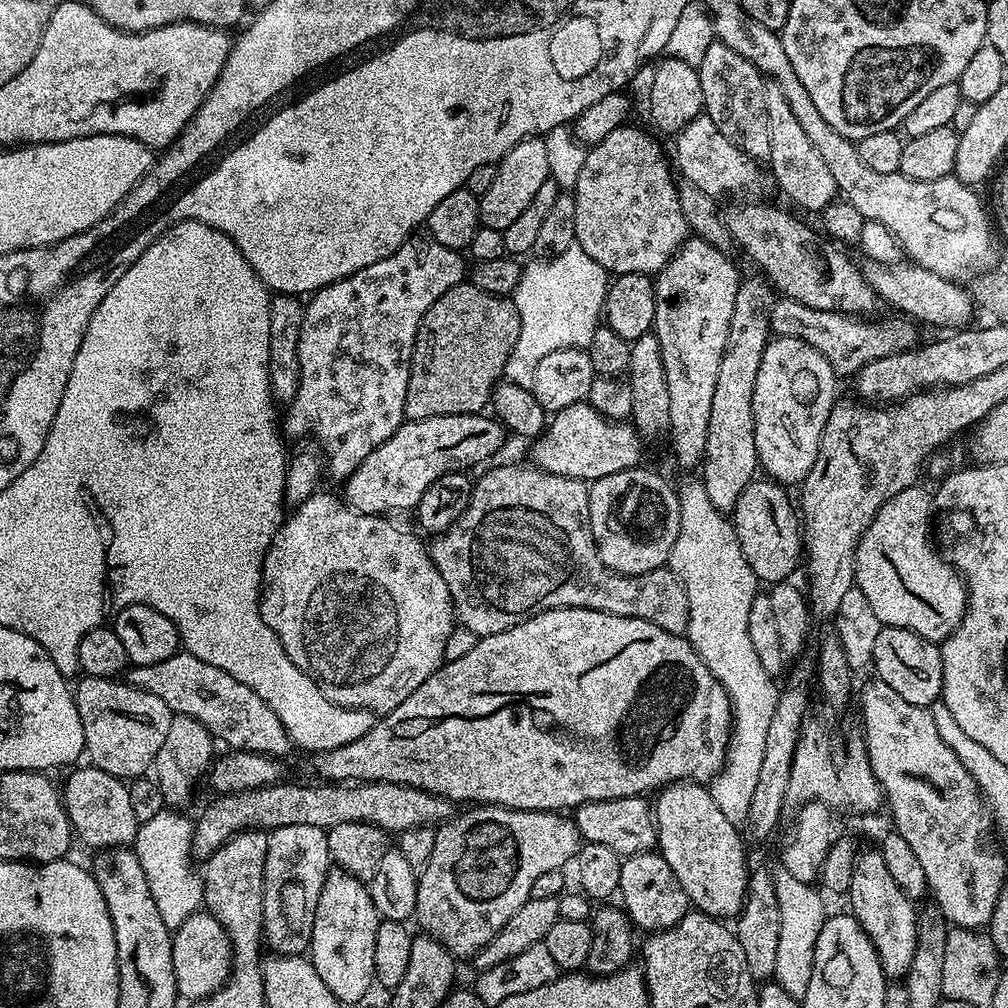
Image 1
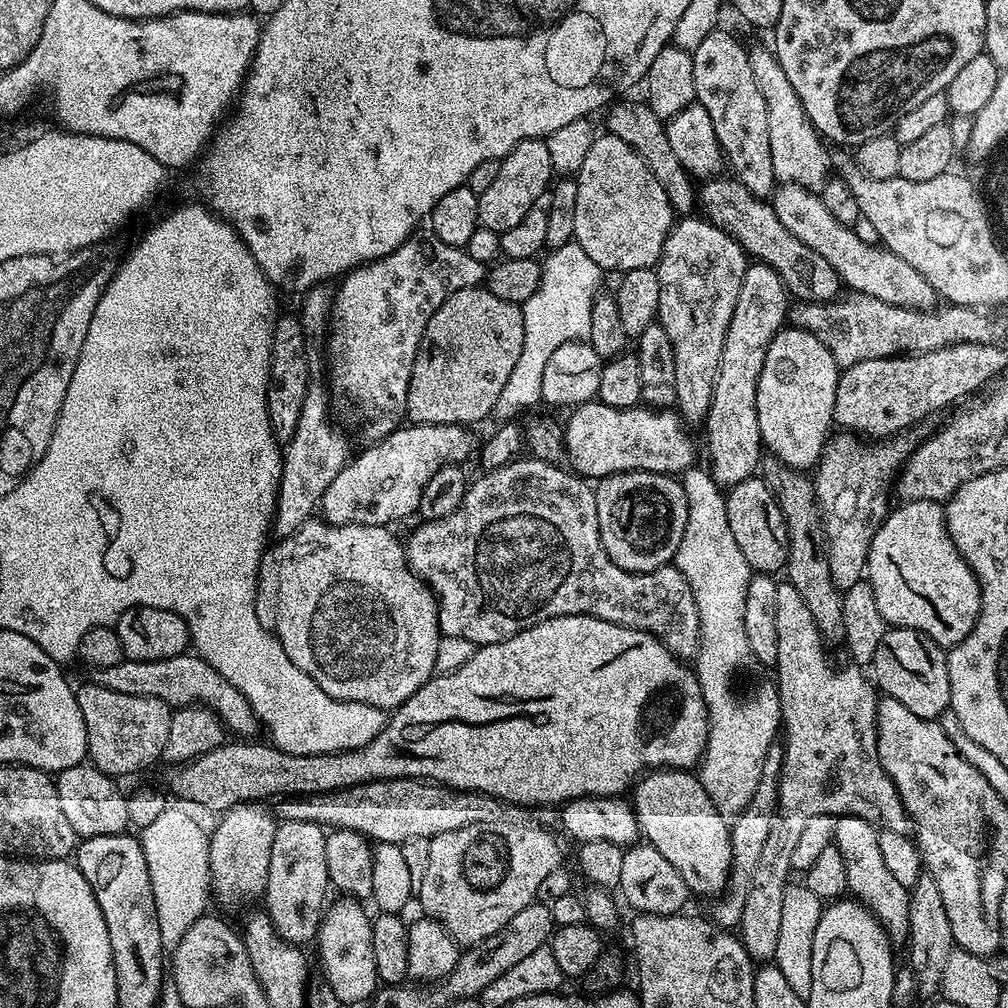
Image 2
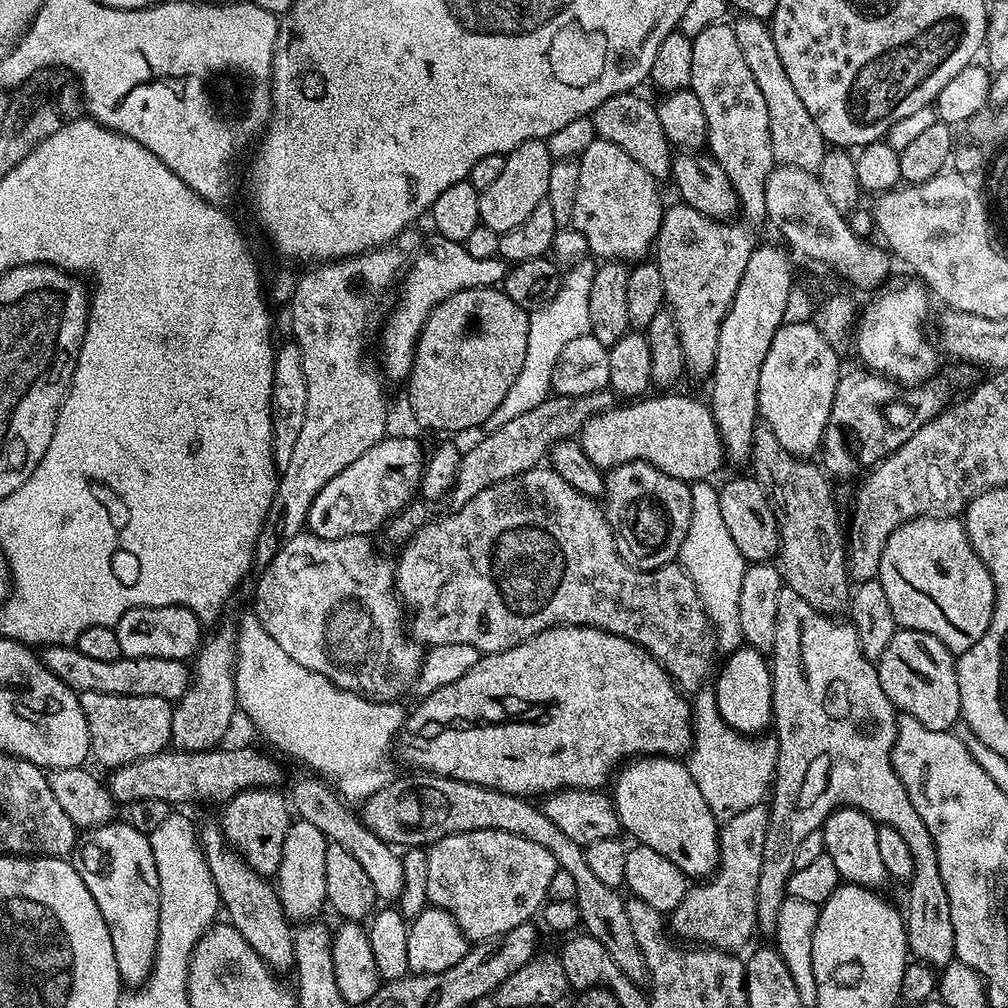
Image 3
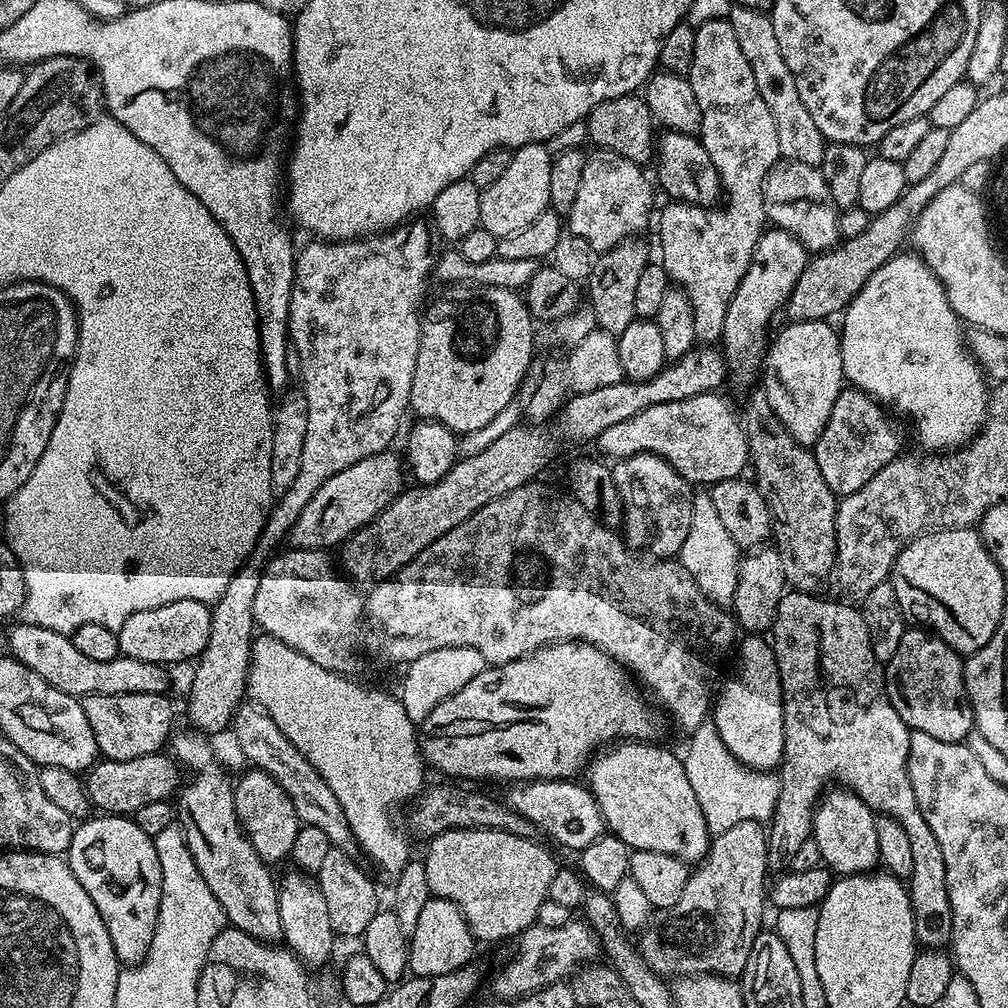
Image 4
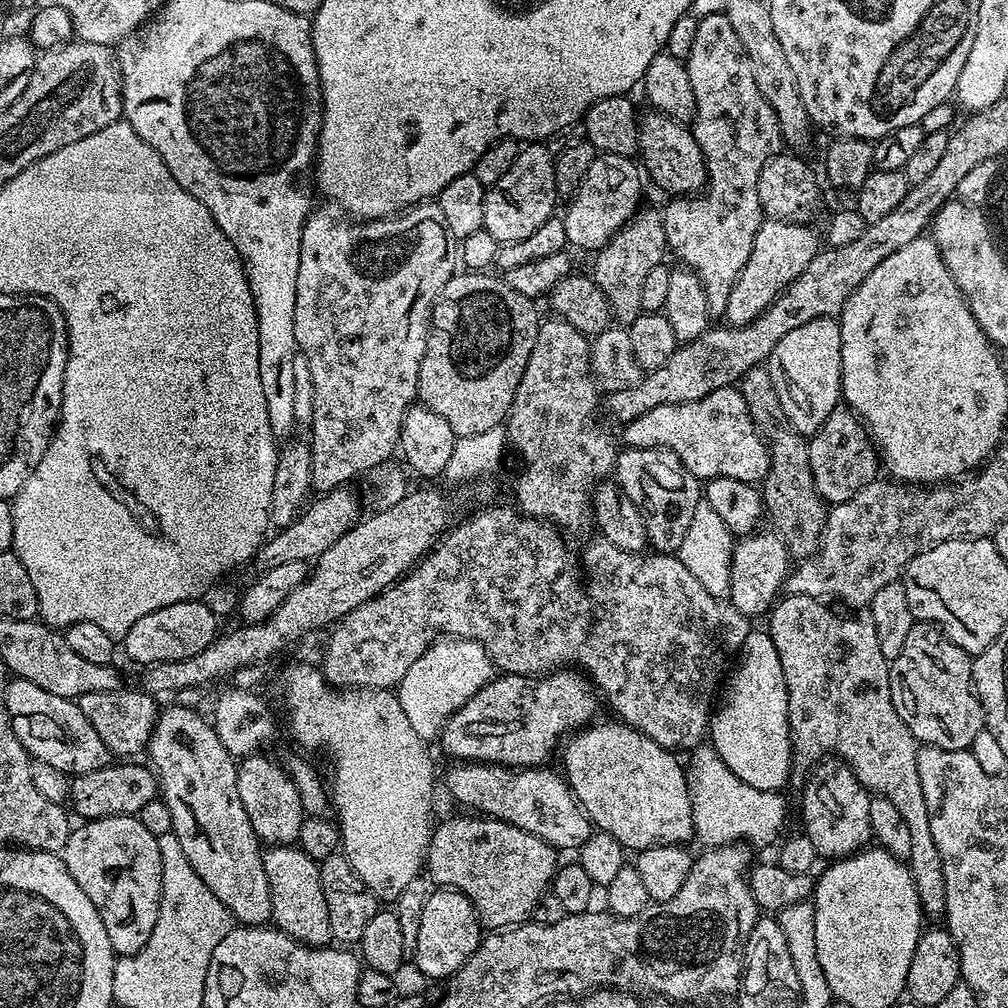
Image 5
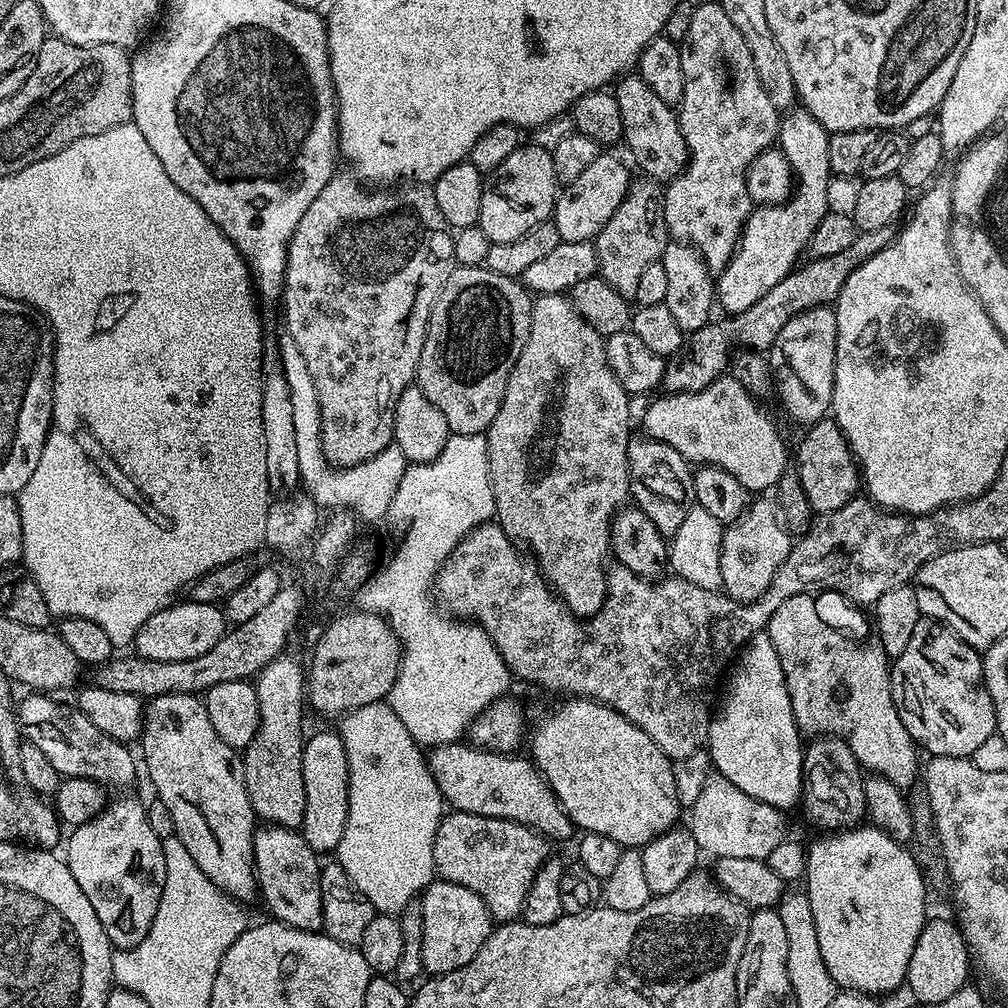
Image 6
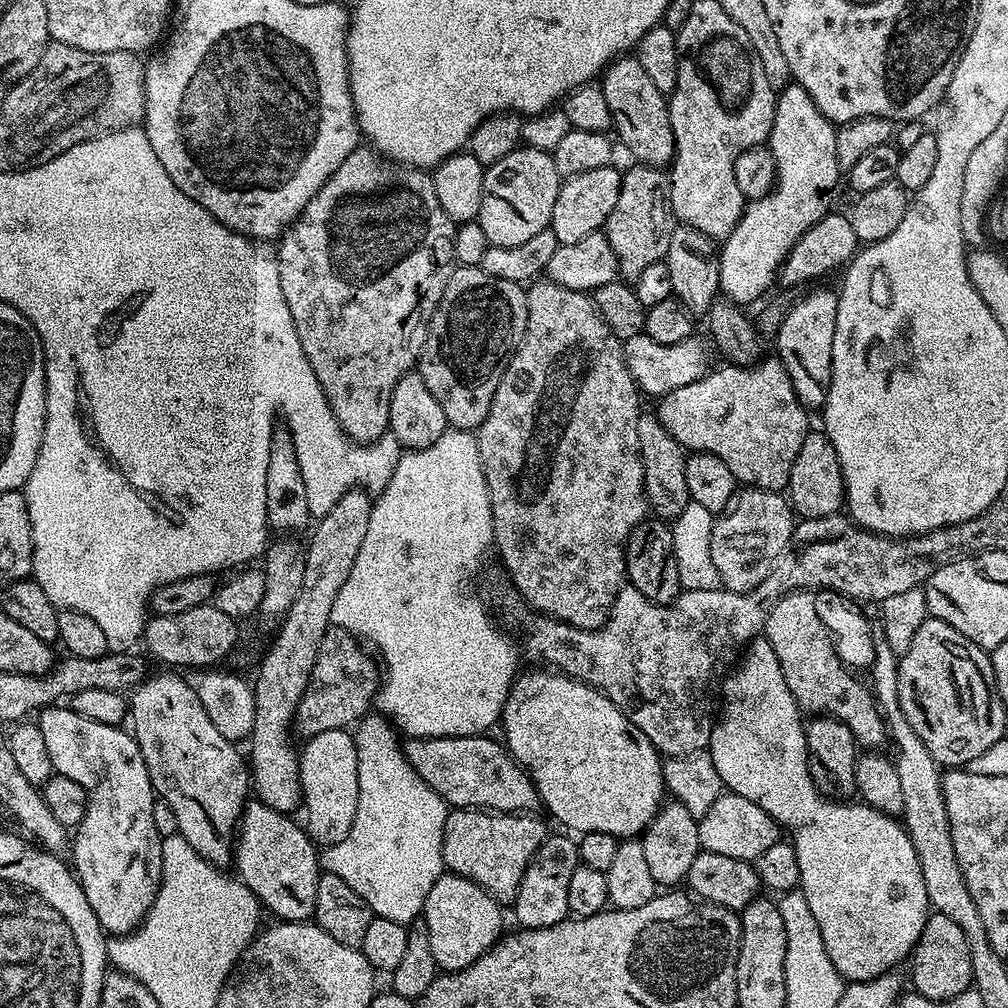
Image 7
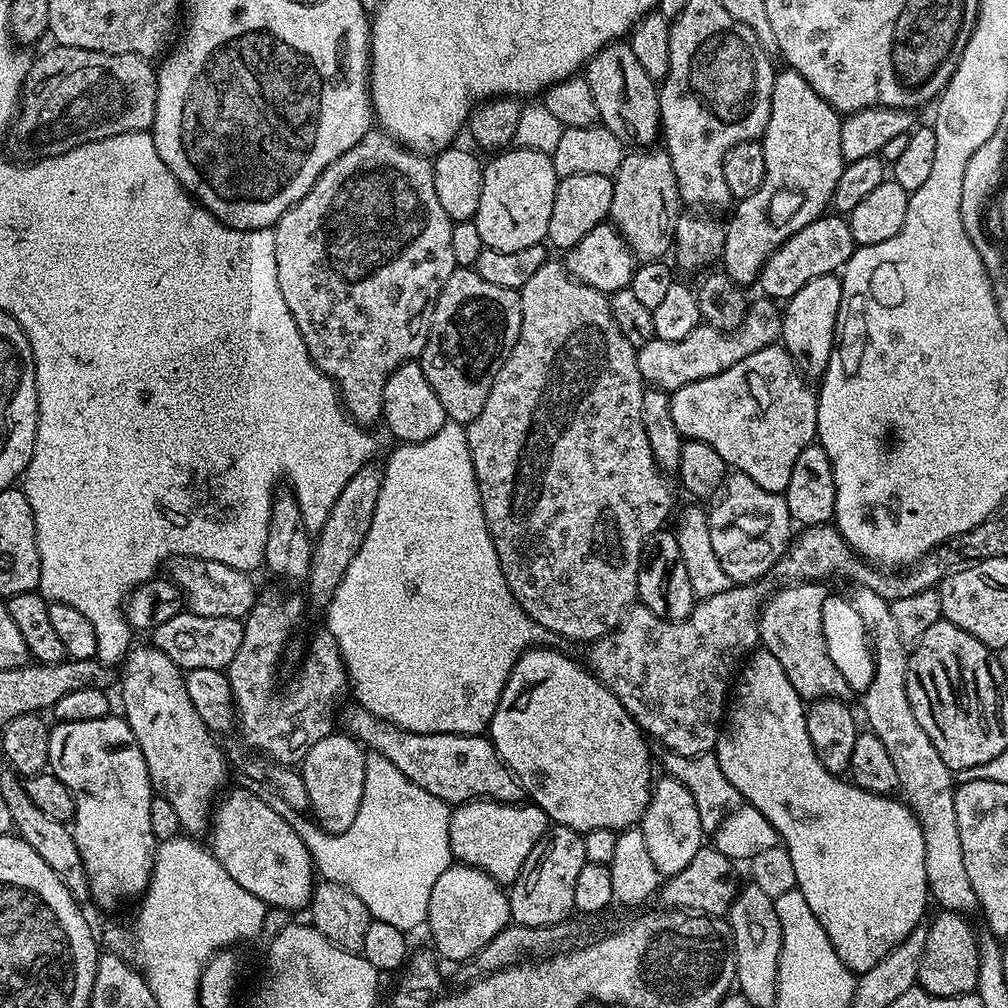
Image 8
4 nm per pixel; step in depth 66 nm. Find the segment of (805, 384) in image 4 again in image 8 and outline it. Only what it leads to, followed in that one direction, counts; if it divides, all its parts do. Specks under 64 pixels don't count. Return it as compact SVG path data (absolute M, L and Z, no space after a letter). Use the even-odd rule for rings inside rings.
M833 274L814 278L814 282L806 282L798 294L787 300L782 308L780 322L780 340L782 347L794 358L796 368L809 382L816 382L823 377L826 366L830 362L832 348L836 344L836 334L840 322L842 306L841 277Z

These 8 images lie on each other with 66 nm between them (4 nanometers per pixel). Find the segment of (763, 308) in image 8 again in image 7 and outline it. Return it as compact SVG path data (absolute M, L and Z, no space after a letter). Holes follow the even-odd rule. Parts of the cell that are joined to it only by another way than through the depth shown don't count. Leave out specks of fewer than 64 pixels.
M643 334L623 341L624 361L634 378L636 387L645 397L659 398L665 396L670 394L670 390L690 386L690 382L698 382L702 377L708 375L713 367L713 353L710 351L709 345L707 343L704 345L698 336L693 334L687 336L682 342L674 342L673 344L654 342L654 338Z

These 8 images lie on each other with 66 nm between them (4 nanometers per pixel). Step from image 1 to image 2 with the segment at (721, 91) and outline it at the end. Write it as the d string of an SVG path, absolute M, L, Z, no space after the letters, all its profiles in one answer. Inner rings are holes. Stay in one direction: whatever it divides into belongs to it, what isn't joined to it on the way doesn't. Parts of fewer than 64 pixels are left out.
M717 26L713 28L712 32L706 34L706 38L702 38L702 42L698 42L698 46L691 49L691 56L694 66L694 90L696 91L695 103L706 106L706 114L710 114L710 122L714 126L714 134L720 143L720 150L723 159L732 167L731 175L735 179L742 181L746 186L746 190L750 190L755 196L761 198L771 197L774 189L777 187L778 181L774 174L774 162L770 162L770 129L766 127L766 98L762 98L762 93L758 91L758 86L754 82L754 74L750 71L750 58L748 57L748 48L745 45L740 45L734 37L728 32L723 32L723 27Z

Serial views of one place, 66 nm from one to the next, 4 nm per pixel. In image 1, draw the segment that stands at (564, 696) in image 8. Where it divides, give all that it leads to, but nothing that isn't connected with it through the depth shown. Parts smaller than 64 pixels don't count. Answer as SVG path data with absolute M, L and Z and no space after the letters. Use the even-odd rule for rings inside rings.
M703 783L670 784L659 789L656 798L654 819L658 851L670 862L674 878L678 878L682 890L686 890L689 905L707 916L739 916L750 875L741 829L718 810L718 802L714 802L711 791Z

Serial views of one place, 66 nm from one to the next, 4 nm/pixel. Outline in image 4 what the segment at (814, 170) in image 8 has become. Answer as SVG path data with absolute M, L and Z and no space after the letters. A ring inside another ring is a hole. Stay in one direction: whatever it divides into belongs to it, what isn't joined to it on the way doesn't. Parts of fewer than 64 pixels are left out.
M775 226L760 233L754 254L750 258L750 266L738 282L738 290L734 290L734 298L730 298L724 334L722 337L722 359L726 365L727 375L736 384L757 383L762 372L762 361L766 355L766 339L764 331L768 323L776 316L776 311L783 309L792 296L794 286L808 264L810 253L798 238Z

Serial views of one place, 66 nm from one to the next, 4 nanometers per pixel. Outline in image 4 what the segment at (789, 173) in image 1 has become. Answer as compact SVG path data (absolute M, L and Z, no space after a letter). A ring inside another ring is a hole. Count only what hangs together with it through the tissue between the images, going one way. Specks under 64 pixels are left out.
M733 7L726 18L734 26L734 35L738 38L742 54L746 54L746 62L750 62L758 94L762 94L762 102L770 106L781 157L819 166L824 157L826 141L814 123L810 110L806 110L802 98L798 98L798 86L794 83L794 74L790 74L790 66L786 66L786 58L782 58L771 15L768 12Z

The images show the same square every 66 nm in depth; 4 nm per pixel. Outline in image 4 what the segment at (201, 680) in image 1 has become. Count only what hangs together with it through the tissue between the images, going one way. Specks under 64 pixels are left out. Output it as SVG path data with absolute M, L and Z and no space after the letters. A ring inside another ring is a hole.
M23 622L8 636L7 651L27 666L31 672L66 694L83 698L94 694L158 694L165 695L172 684L167 667L154 662L138 662L138 658L119 656L110 662L97 662L86 658L75 647L74 642L52 630L38 628Z

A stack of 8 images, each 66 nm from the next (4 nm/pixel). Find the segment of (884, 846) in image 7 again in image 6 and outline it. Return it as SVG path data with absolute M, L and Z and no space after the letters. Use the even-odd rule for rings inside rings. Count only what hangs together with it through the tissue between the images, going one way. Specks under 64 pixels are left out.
M766 630L756 632L740 649L723 681L722 695L708 727L706 741L711 767L750 798L781 810L789 810L788 808L795 804L797 807L802 800L805 745L800 744L800 739L802 733L794 722L794 710L790 706L790 694L786 690L782 662L778 662L778 650L774 650L774 642L770 642L770 634ZM857 826L821 837L806 848L806 895L814 914L814 926L818 930L818 950L822 950L826 978L830 978L833 989L839 995L861 998L866 1002L888 1000L895 994L896 988L903 989L908 983L908 956L914 954L914 942L926 919L925 873L924 876L920 873L915 858L907 852L909 849L894 842L894 838L880 828Z

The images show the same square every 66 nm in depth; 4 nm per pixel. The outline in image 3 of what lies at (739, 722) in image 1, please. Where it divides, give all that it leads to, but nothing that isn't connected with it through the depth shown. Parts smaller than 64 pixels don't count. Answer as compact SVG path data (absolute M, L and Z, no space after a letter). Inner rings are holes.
M698 480L691 485L690 530L686 530L678 563L690 582L694 582L694 590L698 590L704 613L715 631L719 651L731 654L741 647L744 639L742 622L738 622L738 594L742 590L746 562L742 558L742 550L734 546L734 538L730 538L730 530L726 530L722 505L718 502L719 493L719 487L708 480ZM704 686L695 693L694 699L694 735L692 737L692 747L686 756L686 763L694 782L698 782L698 790L708 792L706 802L710 806L712 813L716 815L717 821L723 822L742 814L742 810L750 810L754 807L752 800L760 803L756 799L756 792L763 788L766 792L770 786L764 780L772 783L776 774L776 737L768 734L765 740L751 740L751 735L743 731L737 731L726 721L718 706L716 705L716 690L712 686Z

